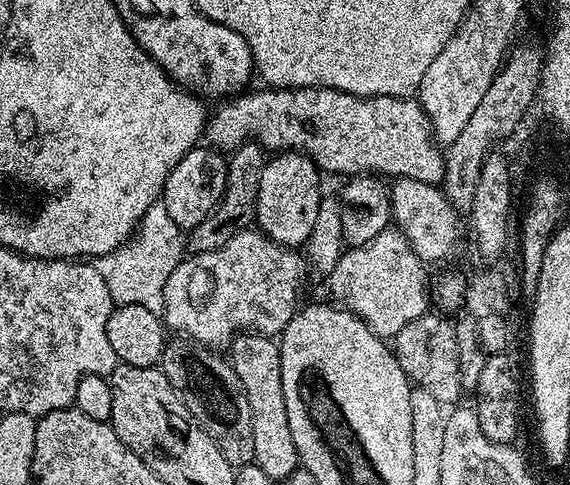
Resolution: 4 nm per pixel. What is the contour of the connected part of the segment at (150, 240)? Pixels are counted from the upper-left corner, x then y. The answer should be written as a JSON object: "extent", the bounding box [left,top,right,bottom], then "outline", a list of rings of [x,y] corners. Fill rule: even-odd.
{"extent":[93,203,186,314],"outline":[[[157,203],[140,220],[138,236],[108,254],[97,256],[93,263],[102,273],[115,304],[142,305],[151,312],[161,314],[164,310],[166,281],[184,258],[185,253],[186,239],[183,230],[172,221],[164,205]]]}

